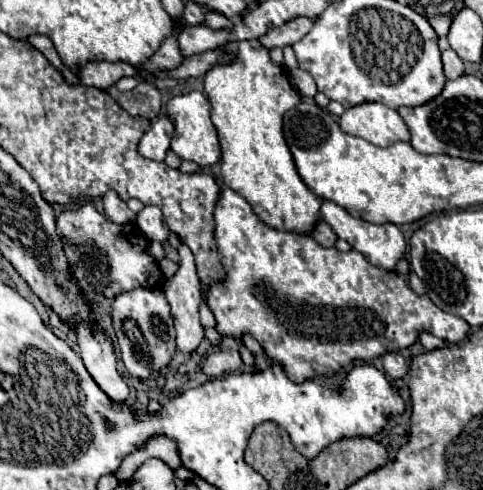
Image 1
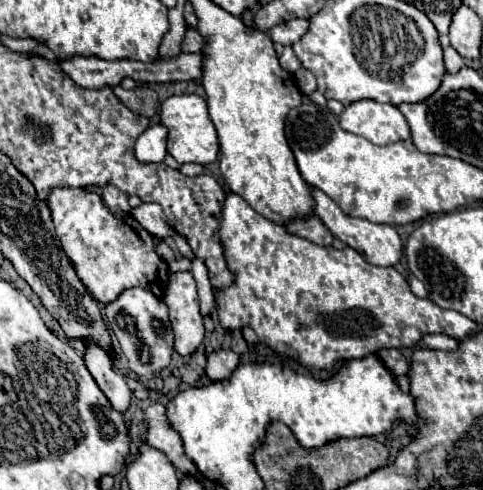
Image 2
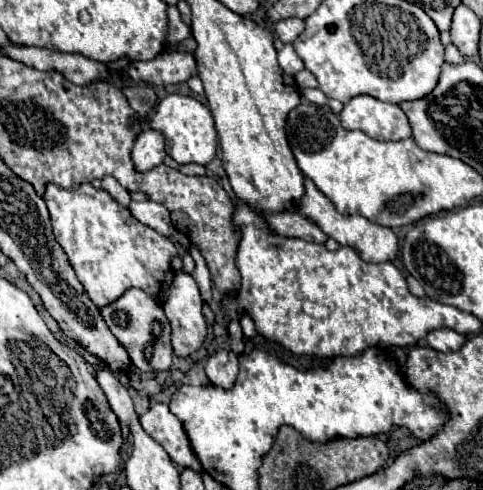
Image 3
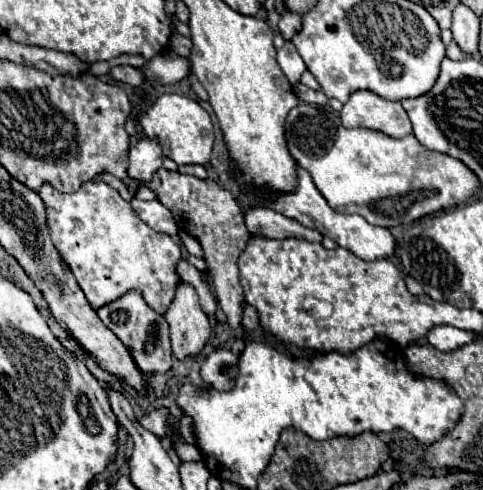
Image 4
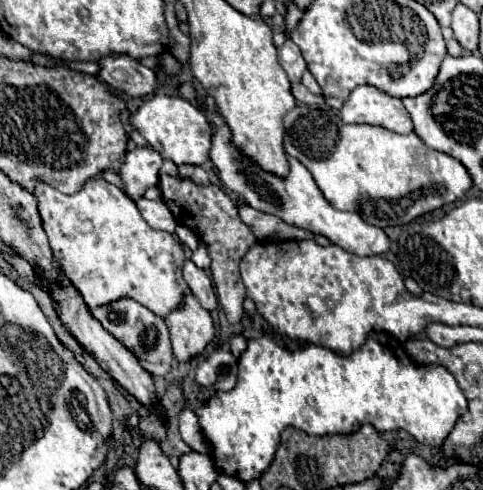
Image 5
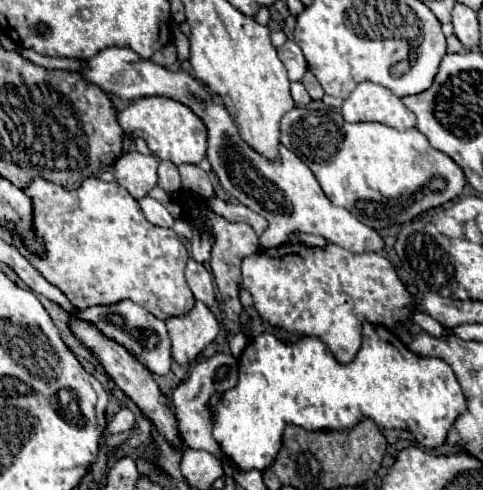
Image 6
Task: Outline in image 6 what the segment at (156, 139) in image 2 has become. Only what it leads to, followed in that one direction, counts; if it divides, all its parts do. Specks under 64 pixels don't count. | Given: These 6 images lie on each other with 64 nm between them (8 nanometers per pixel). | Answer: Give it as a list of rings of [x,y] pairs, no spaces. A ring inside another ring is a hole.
[[[126,152],[116,160],[112,168],[116,182],[126,188],[136,200],[144,198],[158,184],[158,158],[152,154]]]

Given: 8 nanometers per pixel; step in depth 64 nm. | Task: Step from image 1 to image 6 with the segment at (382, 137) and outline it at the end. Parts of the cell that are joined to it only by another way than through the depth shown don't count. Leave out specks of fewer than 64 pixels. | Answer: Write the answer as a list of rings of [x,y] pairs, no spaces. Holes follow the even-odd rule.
[[[362,82],[350,92],[342,106],[342,118],[346,122],[380,122],[396,130],[416,126],[416,116],[412,116],[402,100],[374,82]]]

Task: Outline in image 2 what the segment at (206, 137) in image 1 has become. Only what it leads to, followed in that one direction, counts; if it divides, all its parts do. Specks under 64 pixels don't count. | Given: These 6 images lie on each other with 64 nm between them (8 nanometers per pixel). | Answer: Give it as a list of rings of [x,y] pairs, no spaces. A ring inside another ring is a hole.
[[[182,94],[170,96],[160,106],[160,122],[170,130],[168,134],[168,154],[172,154],[180,164],[196,162],[196,164],[210,164],[218,158],[218,136],[216,128],[208,116],[206,100],[198,94]]]

